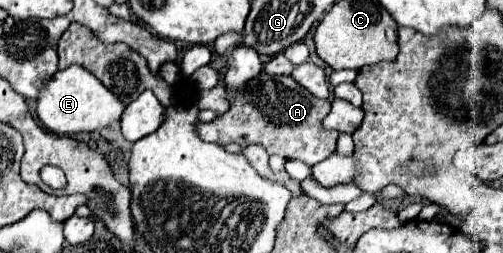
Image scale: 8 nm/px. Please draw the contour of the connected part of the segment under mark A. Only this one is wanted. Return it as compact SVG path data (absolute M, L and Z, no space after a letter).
M261 72L257 78L247 82L245 90L237 96L227 96L231 108L215 118L213 122L199 124L199 134L207 142L217 144L263 144L269 154L277 154L283 158L295 158L305 162L307 166L315 166L323 162L337 148L337 130L325 130L323 118L329 112L329 102L313 96L291 76L271 76Z

